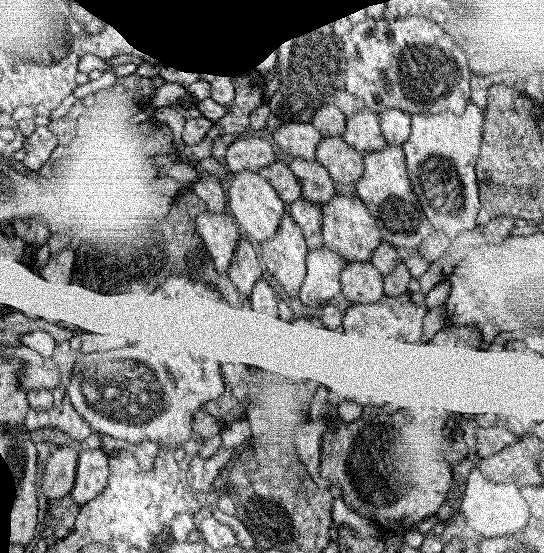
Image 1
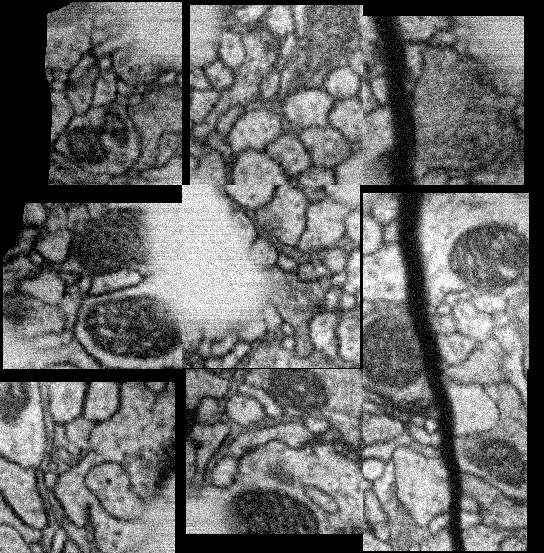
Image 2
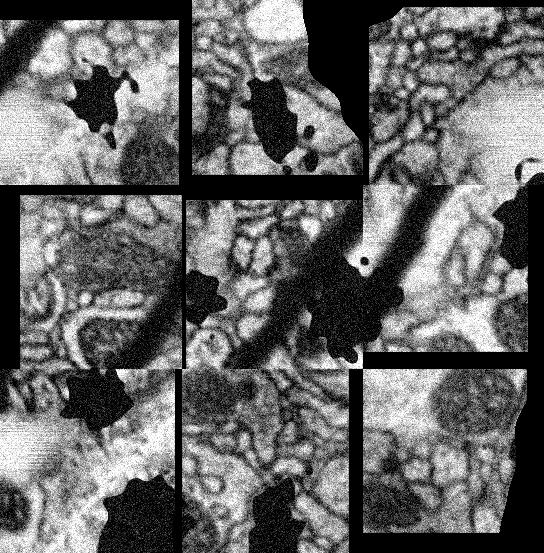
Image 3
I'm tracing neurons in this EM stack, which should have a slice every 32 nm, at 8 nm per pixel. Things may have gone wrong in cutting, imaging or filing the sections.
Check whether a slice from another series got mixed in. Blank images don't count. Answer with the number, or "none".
none

